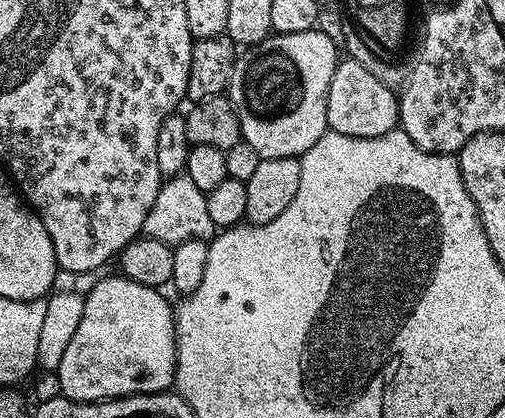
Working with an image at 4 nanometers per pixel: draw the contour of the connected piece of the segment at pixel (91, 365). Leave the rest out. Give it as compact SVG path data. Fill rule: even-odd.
M124 276L117 278L101 278L89 290L89 295L85 298L85 303L80 303L79 317L76 319L73 335L68 347L64 349L63 360L59 361L59 366L55 373L59 376L59 384L64 397L76 402L104 402L107 398L125 398L129 394L159 394L168 391L174 385L177 376L177 333L175 332L175 310L164 298L162 291L156 286L139 284L135 280Z

